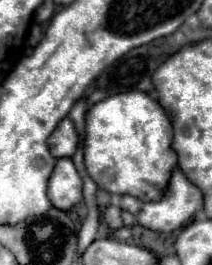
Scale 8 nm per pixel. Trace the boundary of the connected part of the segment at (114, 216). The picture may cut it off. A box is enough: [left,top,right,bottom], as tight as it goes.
[104,205,124,229]

